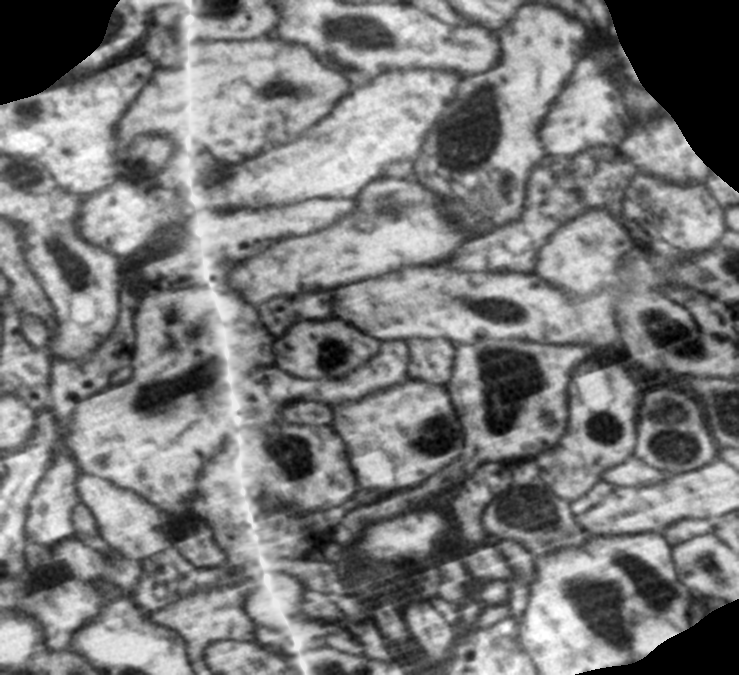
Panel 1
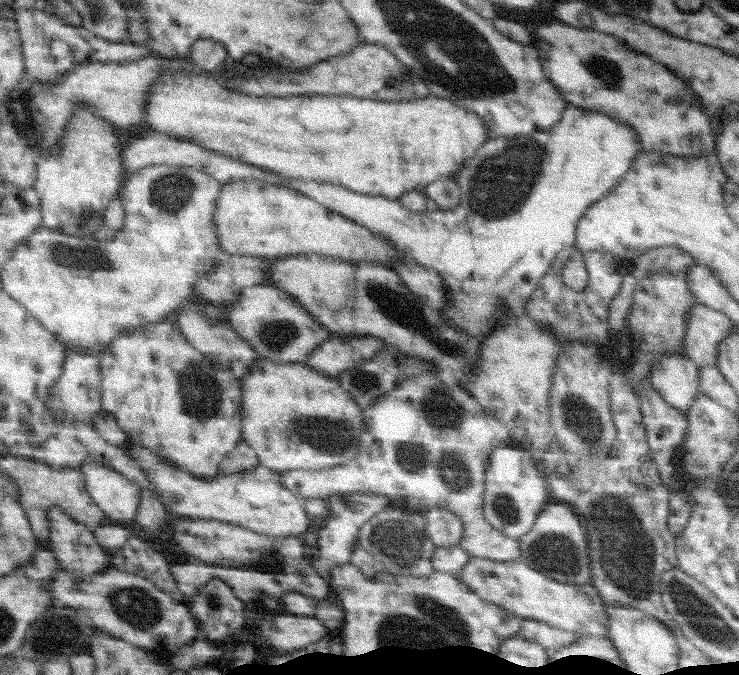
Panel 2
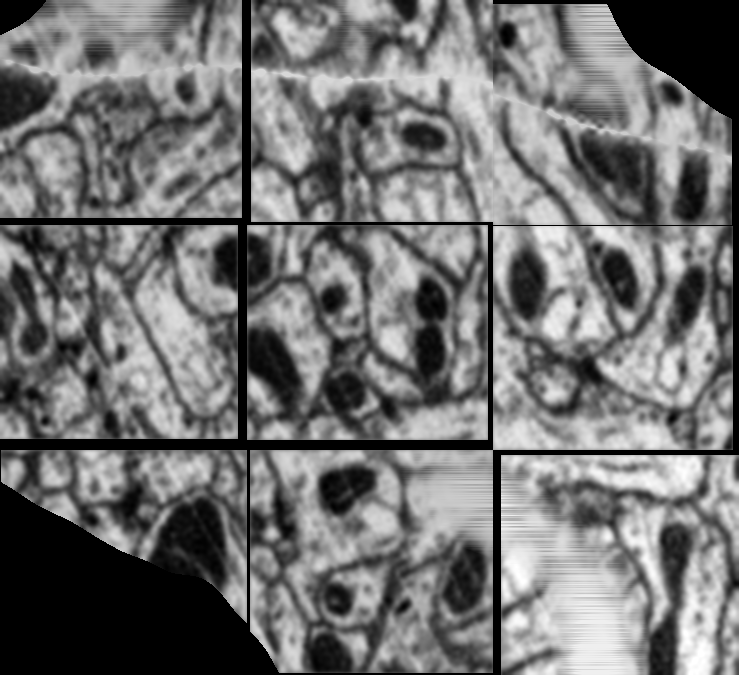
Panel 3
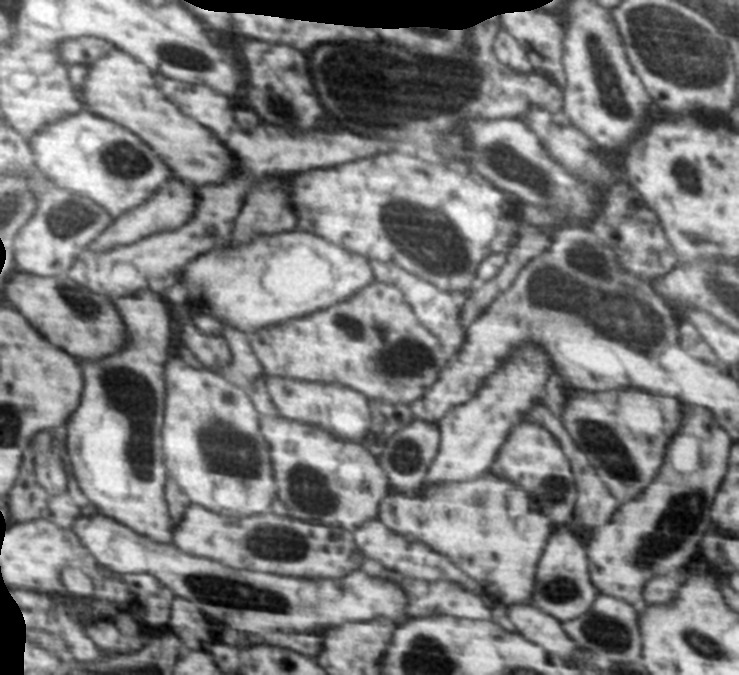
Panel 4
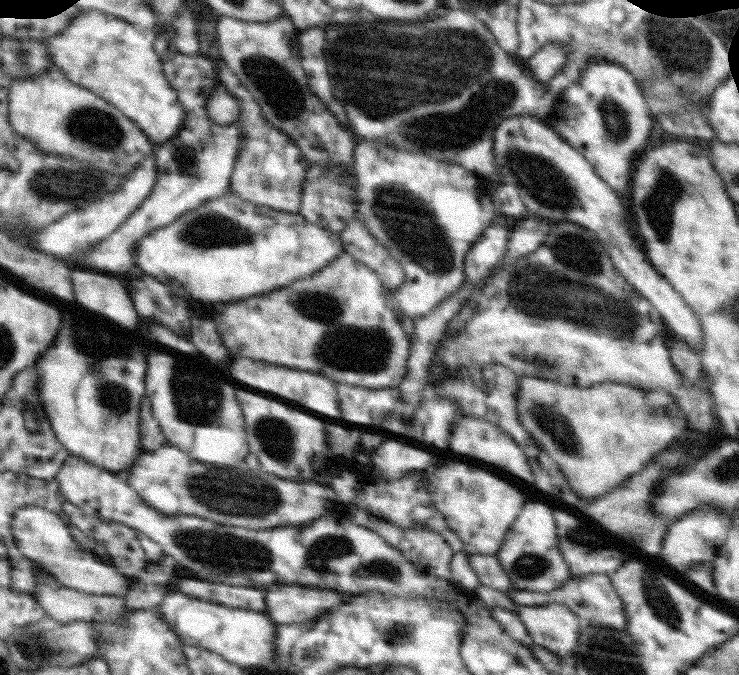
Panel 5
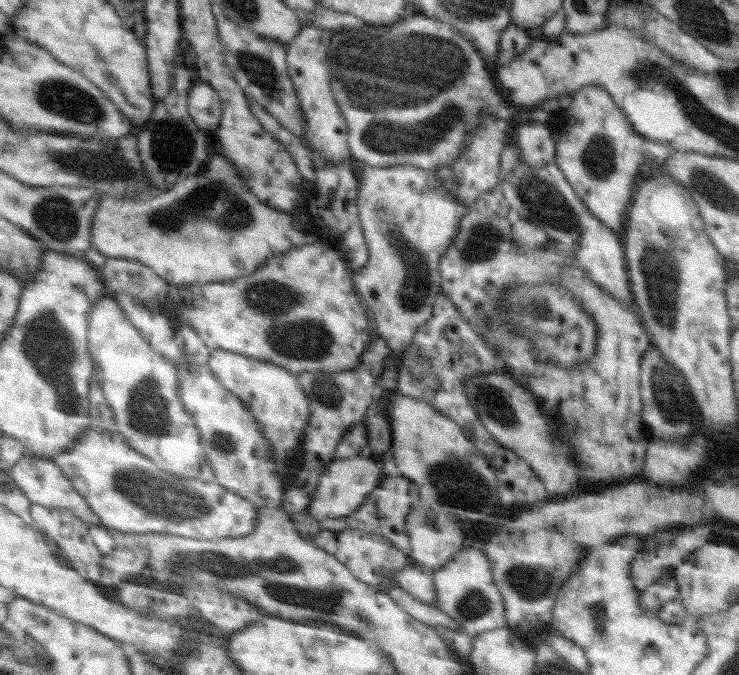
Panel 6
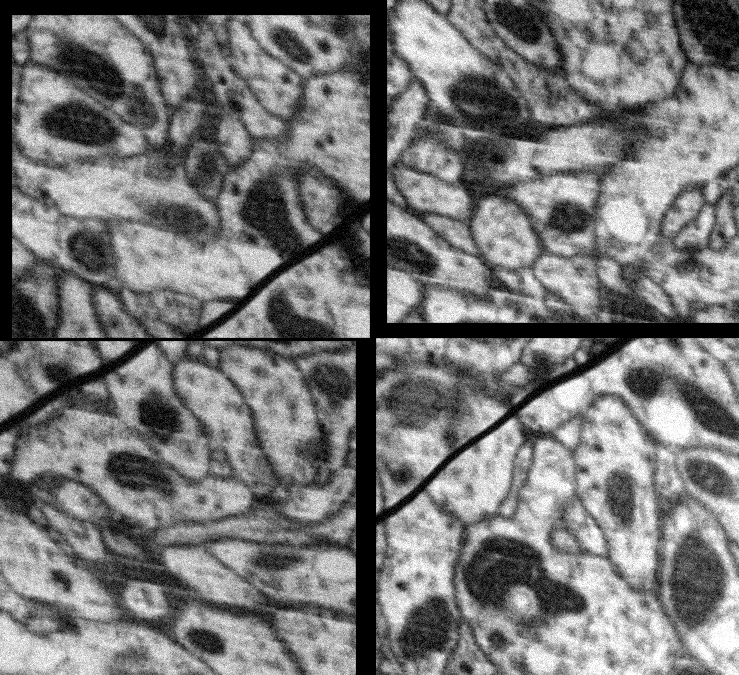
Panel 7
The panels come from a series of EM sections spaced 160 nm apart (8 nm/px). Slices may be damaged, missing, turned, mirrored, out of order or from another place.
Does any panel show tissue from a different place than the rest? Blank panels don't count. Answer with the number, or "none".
none

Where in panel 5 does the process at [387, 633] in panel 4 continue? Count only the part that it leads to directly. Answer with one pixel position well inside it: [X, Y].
[286, 604]

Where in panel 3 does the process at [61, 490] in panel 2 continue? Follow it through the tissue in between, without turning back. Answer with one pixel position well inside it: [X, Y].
[56, 158]

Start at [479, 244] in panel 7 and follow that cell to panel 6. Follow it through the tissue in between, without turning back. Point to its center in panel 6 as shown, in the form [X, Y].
[465, 589]

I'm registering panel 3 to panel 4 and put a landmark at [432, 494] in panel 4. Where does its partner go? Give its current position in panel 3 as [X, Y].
[323, 430]

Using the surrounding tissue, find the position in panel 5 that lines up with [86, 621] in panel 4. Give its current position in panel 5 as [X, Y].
[59, 572]

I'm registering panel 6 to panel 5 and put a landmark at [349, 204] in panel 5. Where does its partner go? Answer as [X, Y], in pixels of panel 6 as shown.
[333, 203]

